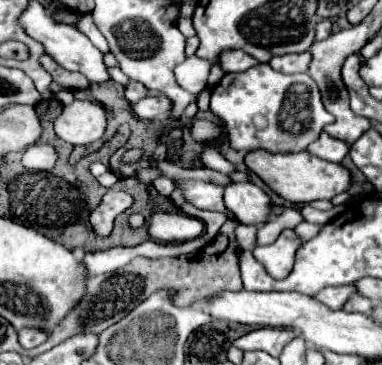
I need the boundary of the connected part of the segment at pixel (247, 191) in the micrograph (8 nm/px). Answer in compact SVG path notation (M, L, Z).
M233 181L223 187L223 199L241 223L263 225L269 221L269 195L249 181Z

